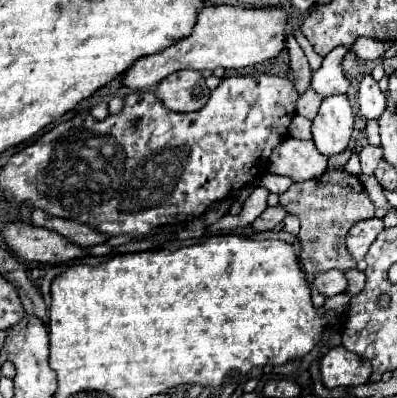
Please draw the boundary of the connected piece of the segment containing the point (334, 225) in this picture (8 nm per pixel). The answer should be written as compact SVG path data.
M345 170L323 172L319 178L293 184L285 194L279 196L279 202L281 206L287 208L287 212L299 218L301 222L299 240L303 244L311 244L311 246L303 246L303 252L301 252L303 268L309 276L331 268L337 268L337 270L355 268L355 260L351 260L351 256L345 250L345 236L355 222L373 218L375 206L369 200L363 184L359 184L359 180L353 174L347 174Z

